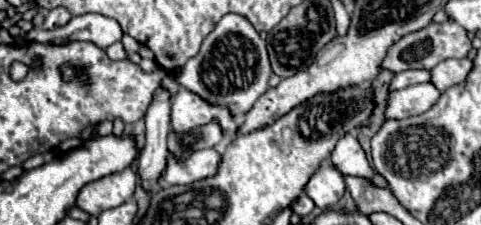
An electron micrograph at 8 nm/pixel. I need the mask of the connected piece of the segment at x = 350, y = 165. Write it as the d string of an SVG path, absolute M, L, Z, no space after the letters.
M346 134L336 144L336 148L332 152L332 162L346 176L362 176L364 180L374 180L374 184L378 184L378 188L388 188L386 180L370 166L368 158L354 134Z

